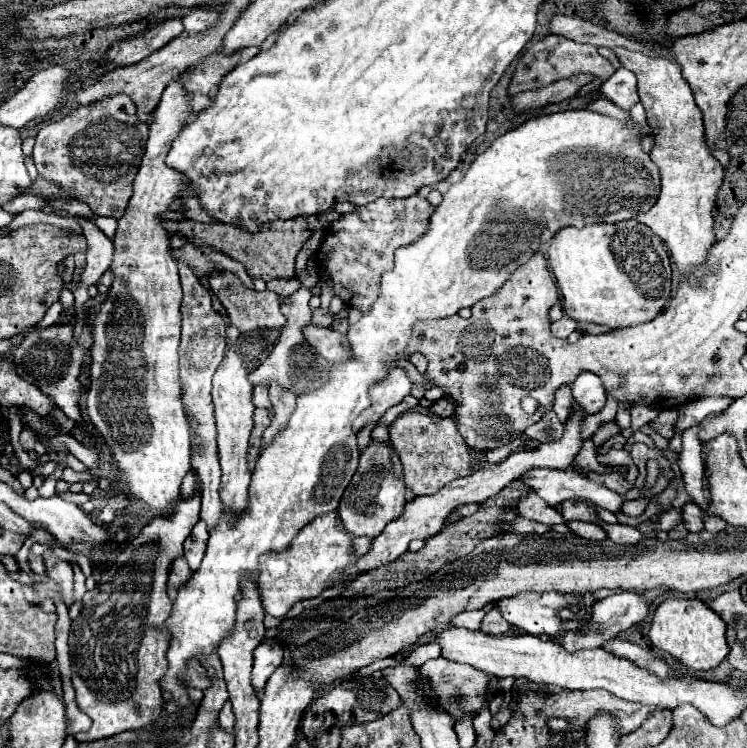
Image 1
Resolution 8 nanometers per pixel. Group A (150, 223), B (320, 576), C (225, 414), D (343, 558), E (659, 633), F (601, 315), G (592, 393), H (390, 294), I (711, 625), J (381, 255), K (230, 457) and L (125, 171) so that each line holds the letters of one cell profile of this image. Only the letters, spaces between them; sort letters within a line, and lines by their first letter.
A
B D
C K
E I
F
G
H
J
L

